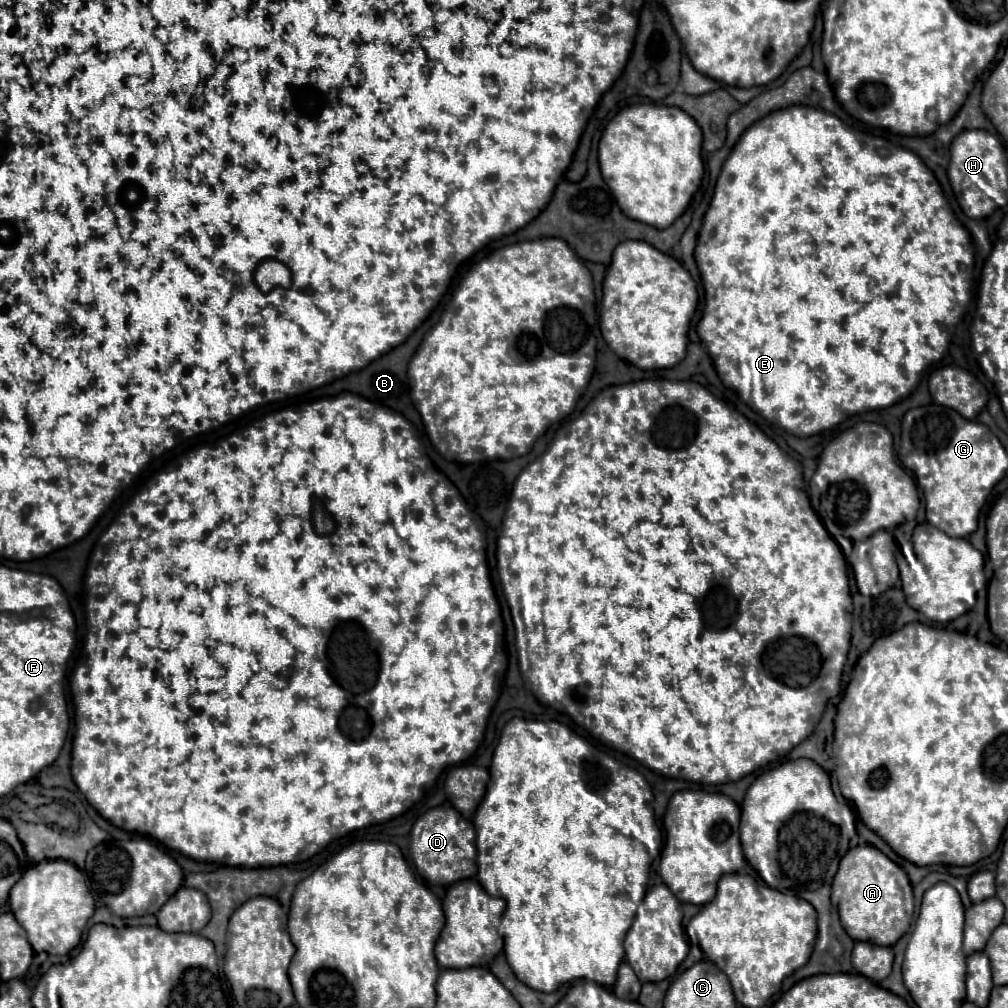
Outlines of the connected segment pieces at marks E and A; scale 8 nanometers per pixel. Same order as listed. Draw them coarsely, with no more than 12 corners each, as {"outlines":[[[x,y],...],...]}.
{"outlines":[[[749,126],[695,248],[723,384],[801,438],[943,358],[975,248],[917,154]],[[851,848],[833,878],[853,940],[893,946],[915,910],[904,870]]]}

